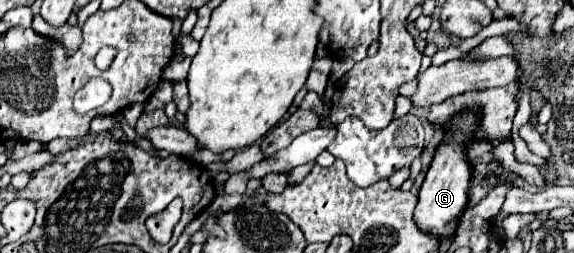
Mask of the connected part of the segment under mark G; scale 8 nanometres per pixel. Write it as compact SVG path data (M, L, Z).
M465 111L457 115L445 129L447 141L435 151L433 163L427 171L427 177L419 189L419 203L415 207L415 223L421 231L435 235L435 237L451 237L459 225L461 213L469 201L469 181L471 181L471 167L467 163L463 141L469 141L477 129L477 115L473 111Z

